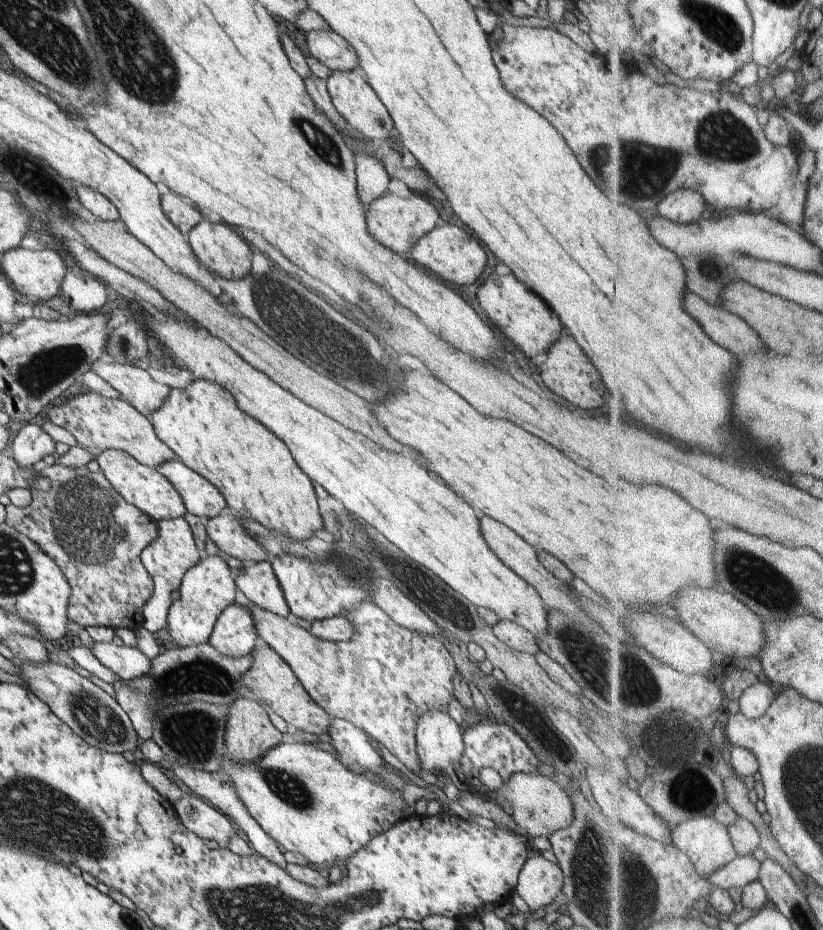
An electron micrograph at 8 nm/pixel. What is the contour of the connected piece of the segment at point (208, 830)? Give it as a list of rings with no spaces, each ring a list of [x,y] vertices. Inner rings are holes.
[[[186,794],[174,802],[174,816],[182,826],[200,839],[212,839],[220,848],[227,848],[236,834],[230,820],[214,806],[200,798]]]

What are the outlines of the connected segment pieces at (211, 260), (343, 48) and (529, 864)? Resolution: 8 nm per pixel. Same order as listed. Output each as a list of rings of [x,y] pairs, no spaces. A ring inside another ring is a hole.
[[[203,219],[195,228],[190,230],[186,236],[194,256],[198,262],[208,268],[210,272],[222,276],[222,278],[244,278],[251,274],[253,253],[248,242],[241,236],[239,230],[221,222],[210,222]]]
[[[312,30],[306,34],[306,42],[310,56],[332,71],[358,68],[354,48],[336,32]]]
[[[536,854],[527,858],[522,866],[515,892],[534,912],[554,902],[562,891],[562,880],[560,866]]]

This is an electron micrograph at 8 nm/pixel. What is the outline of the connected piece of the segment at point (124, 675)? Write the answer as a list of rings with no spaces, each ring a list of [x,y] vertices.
[[[95,642],[92,654],[120,679],[130,681],[150,674],[151,660],[137,647],[116,646],[111,642]]]

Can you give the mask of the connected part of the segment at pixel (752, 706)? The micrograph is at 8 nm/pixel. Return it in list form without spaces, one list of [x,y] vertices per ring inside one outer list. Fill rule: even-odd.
[[[764,679],[744,692],[740,700],[741,711],[752,720],[756,720],[762,718],[764,714],[768,714],[768,710],[771,710],[777,699],[778,694],[776,694],[774,686]]]

